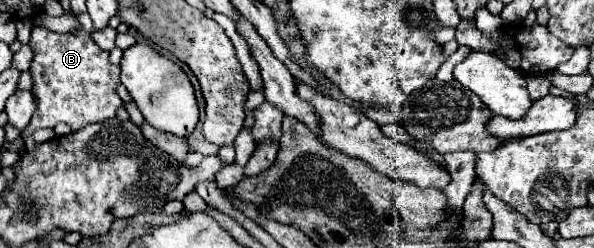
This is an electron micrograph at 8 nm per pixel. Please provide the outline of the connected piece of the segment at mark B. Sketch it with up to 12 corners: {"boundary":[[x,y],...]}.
{"boundary":[[83,27],[31,29],[35,129],[79,131],[123,105]]}

